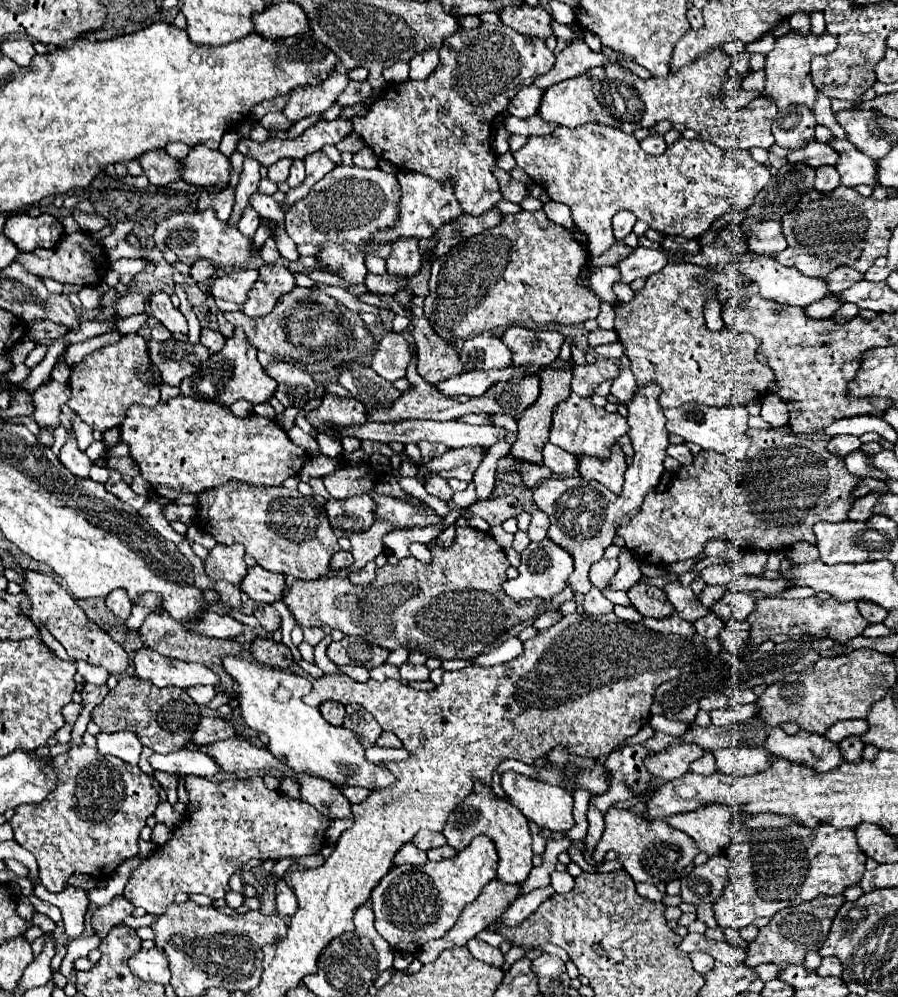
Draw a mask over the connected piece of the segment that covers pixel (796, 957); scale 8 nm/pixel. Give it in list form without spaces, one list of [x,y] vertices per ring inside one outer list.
[[[818,896],[810,902],[802,902],[796,906],[788,906],[784,910],[780,910],[764,928],[760,928],[756,940],[752,940],[748,944],[746,950],[746,964],[750,968],[758,966],[758,964],[776,964],[780,968],[788,966],[788,964],[802,964],[806,952],[810,950],[820,950],[824,940],[828,938],[828,930],[830,924],[838,912],[838,908],[842,906],[844,896]]]

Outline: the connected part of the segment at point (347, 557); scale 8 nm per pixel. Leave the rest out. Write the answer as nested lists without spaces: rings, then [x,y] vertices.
[[[340,550],[332,556],[330,568],[346,568],[346,566],[350,566],[350,562],[352,562],[352,554],[346,550]]]

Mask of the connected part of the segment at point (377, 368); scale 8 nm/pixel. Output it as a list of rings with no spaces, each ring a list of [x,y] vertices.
[[[390,332],[380,342],[372,356],[372,370],[386,378],[388,382],[396,382],[406,374],[406,366],[410,362],[412,348],[402,334]]]

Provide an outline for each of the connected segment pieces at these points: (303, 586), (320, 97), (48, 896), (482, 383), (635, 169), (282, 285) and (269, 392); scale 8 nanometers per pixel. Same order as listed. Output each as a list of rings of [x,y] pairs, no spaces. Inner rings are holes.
[[[462,526],[456,528],[452,546],[442,548],[436,540],[426,546],[432,552],[430,564],[414,556],[396,566],[386,564],[376,570],[374,586],[354,586],[348,578],[294,582],[284,594],[284,604],[302,626],[326,624],[390,652],[402,646],[438,660],[474,660],[502,634],[534,618],[544,604],[542,598],[516,602],[502,590],[510,562],[488,532]]]
[[[332,70],[328,78],[322,80],[322,84],[318,86],[294,88],[286,104],[286,118],[290,122],[298,122],[306,116],[326,112],[336,102],[336,98],[340,96],[340,92],[346,88],[348,82],[350,82],[348,74]]]
[[[38,884],[34,890],[36,890],[38,898],[60,908],[62,922],[64,922],[68,936],[78,938],[84,932],[84,914],[88,908],[88,898],[86,898],[86,892],[82,888],[68,886],[64,892],[52,894],[42,884]]]
[[[508,366],[502,370],[486,370],[486,372],[462,372],[458,376],[452,376],[446,382],[440,382],[436,388],[444,396],[456,396],[456,394],[482,396],[496,382],[522,380],[526,376],[530,376],[530,374],[524,368],[516,368],[516,366]]]
[[[588,124],[580,128],[558,128],[548,136],[532,136],[528,144],[514,152],[516,164],[540,186],[546,188],[554,202],[570,206],[576,226],[588,236],[588,250],[592,256],[600,256],[610,248],[612,240],[612,216],[620,210],[632,210],[638,220],[644,220],[650,228],[666,236],[700,238],[710,230],[712,222],[724,214],[736,214],[746,210],[754,200],[754,194],[762,190],[770,172],[764,164],[758,164],[748,150],[720,150],[704,140],[674,142],[662,156],[646,154],[632,134],[626,134],[612,126]]]
[[[266,264],[260,268],[260,278],[250,290],[242,312],[250,318],[260,318],[272,312],[278,298],[296,288],[294,274],[282,264]]]
[[[234,330],[234,336],[226,340],[224,348],[210,356],[210,360],[204,362],[204,366],[198,370],[198,374],[184,378],[180,384],[180,392],[190,398],[218,402],[222,406],[230,406],[236,400],[246,400],[250,404],[262,404],[268,402],[278,388],[278,382],[266,374],[266,370],[256,360],[256,348],[248,342],[246,334],[242,330]]]

